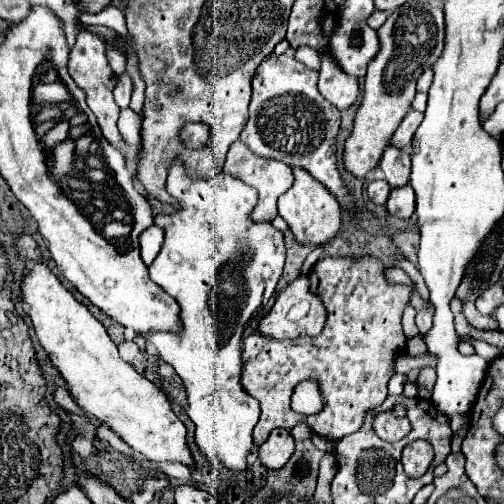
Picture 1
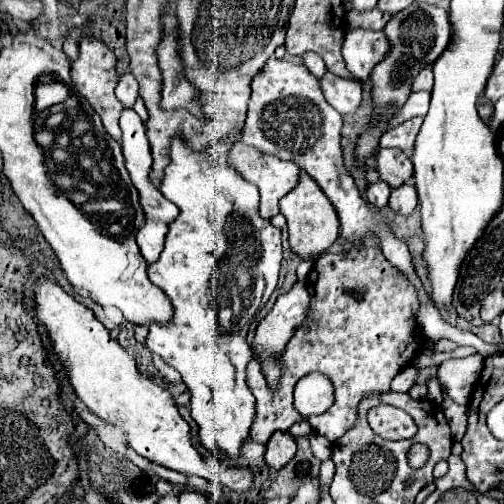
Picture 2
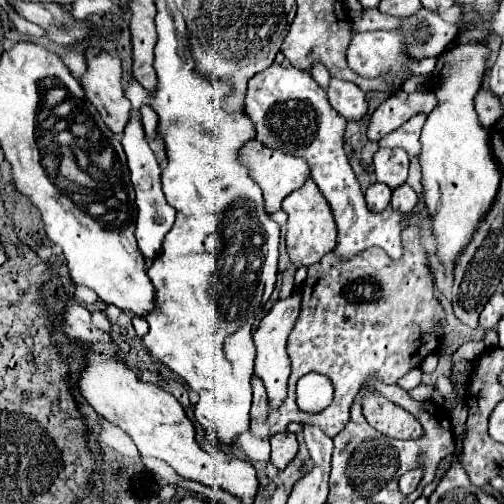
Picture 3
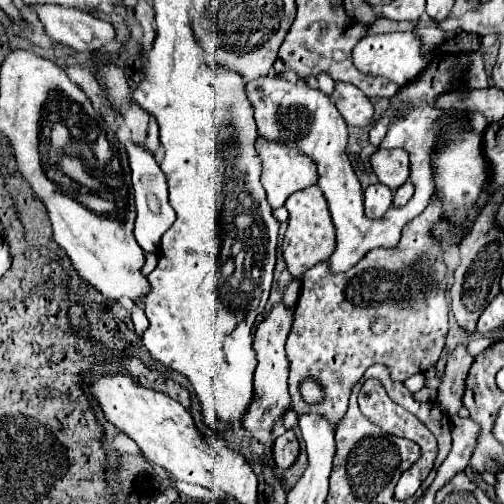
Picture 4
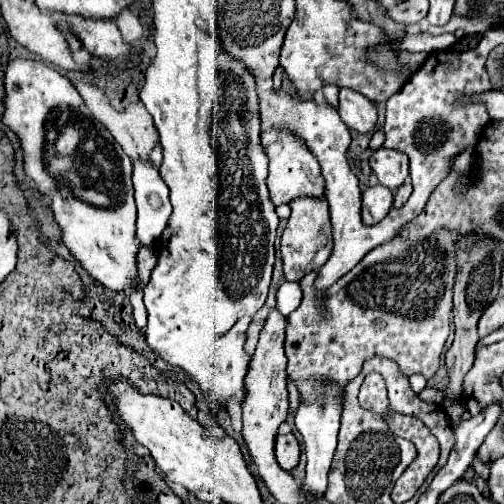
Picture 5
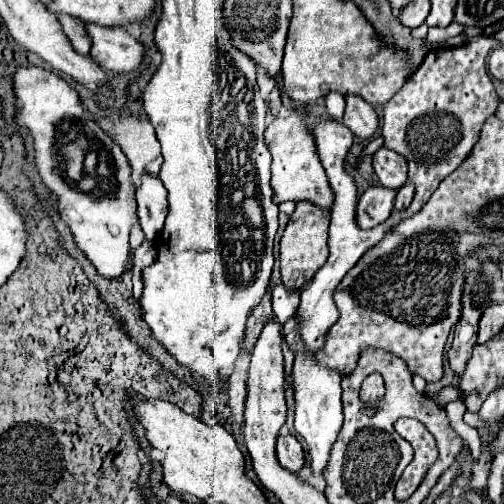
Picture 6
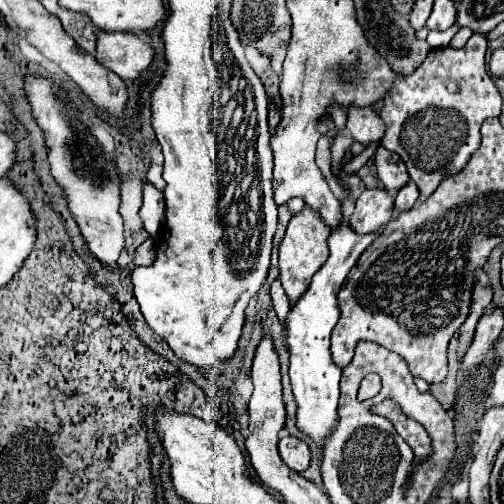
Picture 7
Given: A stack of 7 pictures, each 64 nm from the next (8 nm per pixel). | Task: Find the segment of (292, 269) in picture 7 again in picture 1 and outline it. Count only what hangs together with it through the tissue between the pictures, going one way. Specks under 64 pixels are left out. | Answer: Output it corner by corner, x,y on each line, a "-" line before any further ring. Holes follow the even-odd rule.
294,168
294,184
292,188
278,198
278,214
288,222
294,238
298,244
312,244
312,246
320,246
328,240
332,240
336,236
336,232
340,230
340,206
336,202
336,198
330,194
328,190
314,180
306,170

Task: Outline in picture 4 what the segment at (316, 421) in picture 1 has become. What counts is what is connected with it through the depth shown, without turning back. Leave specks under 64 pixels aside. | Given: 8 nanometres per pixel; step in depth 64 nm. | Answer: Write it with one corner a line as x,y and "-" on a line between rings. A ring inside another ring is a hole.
436,194
426,210
410,220
402,230
402,238
396,248
374,248
360,260
354,268
342,274
330,274
328,264
316,264
302,276
300,290
300,314
294,316
292,330
285,345
286,354
292,364
290,376
290,408
298,414
320,414
330,422
338,424
346,414
352,384
356,384
368,366
386,364
394,380
406,380
412,374
428,372
440,358
440,352
448,334
448,314
450,304
446,298
446,262
440,240
432,236
432,228
446,220
442,210
442,196
-
312,378
324,390
324,400
320,404
308,404
302,400
300,382

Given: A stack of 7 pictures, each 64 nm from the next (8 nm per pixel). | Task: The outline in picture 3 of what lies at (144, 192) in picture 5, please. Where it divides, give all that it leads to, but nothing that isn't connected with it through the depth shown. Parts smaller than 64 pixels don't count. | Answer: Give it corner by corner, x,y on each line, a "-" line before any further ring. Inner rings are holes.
128,120
126,128
124,128
124,140
122,146
126,150
128,156
128,168
130,168
130,178
136,190
136,206
138,206
138,220
136,220
136,240
138,246
142,250
142,254
146,258
156,258
162,250
162,240
166,236
166,232
172,228
174,218
176,218
176,210
166,202
164,192
162,192
162,182
160,182
160,174
162,168
148,144
148,140
144,138
144,130
142,124
138,120

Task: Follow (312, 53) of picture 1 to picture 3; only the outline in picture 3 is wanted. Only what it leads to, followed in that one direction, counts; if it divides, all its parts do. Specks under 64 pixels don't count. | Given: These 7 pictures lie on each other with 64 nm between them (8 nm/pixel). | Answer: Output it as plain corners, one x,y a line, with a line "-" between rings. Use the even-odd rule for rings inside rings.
316,64
312,70
310,70
310,74
312,74
312,78
326,90
328,88
328,84
330,84
330,74
328,74
328,70
322,66
322,64

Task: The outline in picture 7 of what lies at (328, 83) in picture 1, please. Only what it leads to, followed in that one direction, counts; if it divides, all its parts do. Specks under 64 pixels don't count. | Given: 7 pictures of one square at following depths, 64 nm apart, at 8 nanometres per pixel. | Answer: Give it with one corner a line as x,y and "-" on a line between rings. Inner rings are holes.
350,108
346,128
354,136
354,140
364,146
380,144
386,130
382,118
372,108

